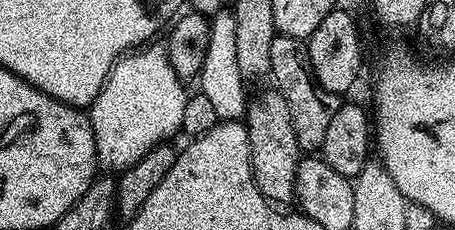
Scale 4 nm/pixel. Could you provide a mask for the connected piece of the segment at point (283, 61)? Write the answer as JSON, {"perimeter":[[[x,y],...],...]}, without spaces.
{"perimeter":[[[277,35],[274,43],[270,43],[270,67],[271,80],[276,80],[275,88],[286,99],[286,107],[290,107],[290,119],[294,122],[294,135],[298,135],[298,147],[301,151],[318,151],[322,147],[322,139],[326,139],[330,118],[342,104],[341,98],[316,82],[308,62],[308,46],[301,38]]]}

